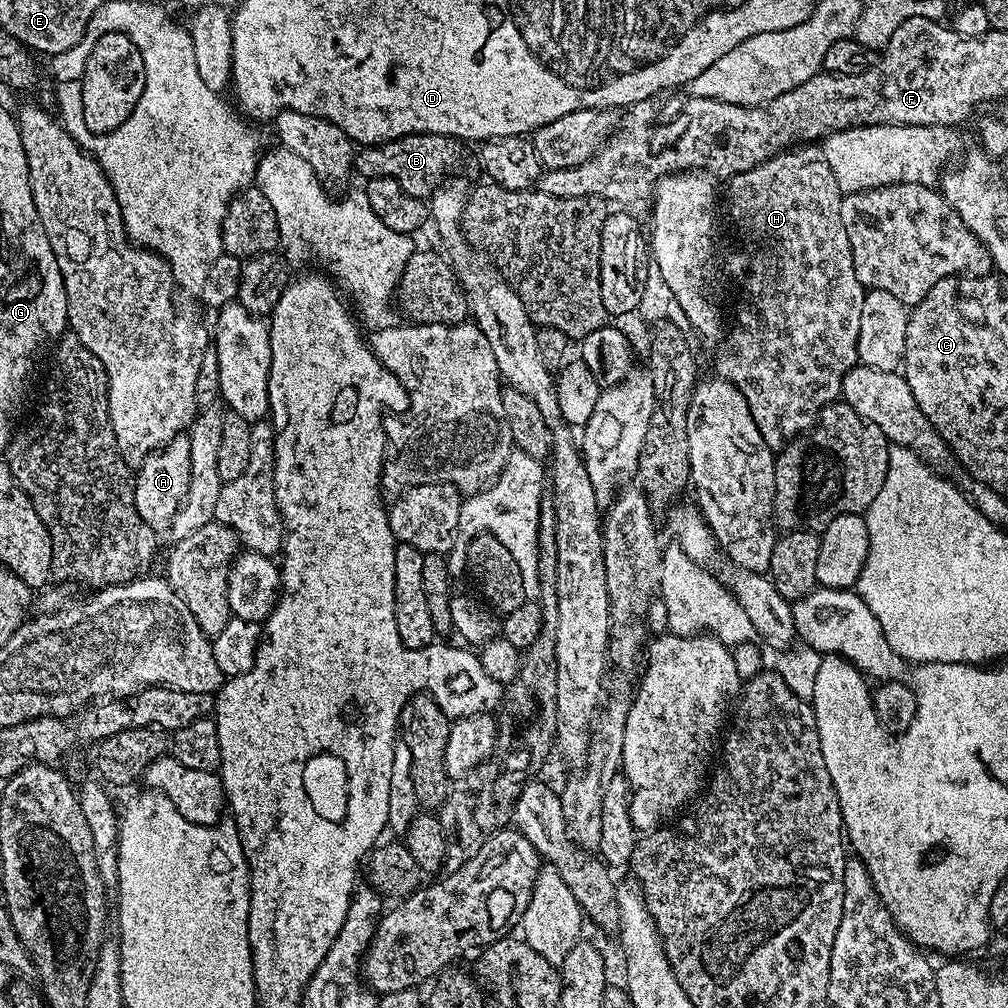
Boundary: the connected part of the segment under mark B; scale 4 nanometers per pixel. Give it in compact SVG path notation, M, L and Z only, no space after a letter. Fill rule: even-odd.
M423 134L403 136L385 144L361 147L354 160L354 168L359 175L361 172L364 178L373 176L394 178L394 182L398 182L398 186L402 186L406 194L424 198L440 186L435 186L435 184L442 183L447 176L452 176L459 170L460 163L464 160L464 148L465 145L461 141L454 139L449 139L447 143L444 143L438 136ZM444 144L448 144L448 148Z

